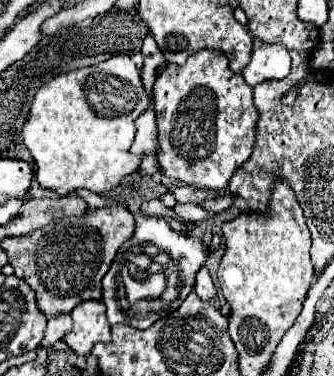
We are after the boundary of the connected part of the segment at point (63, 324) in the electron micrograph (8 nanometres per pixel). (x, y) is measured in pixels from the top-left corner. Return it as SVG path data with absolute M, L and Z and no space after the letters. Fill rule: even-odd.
M57 315L55 319L49 319L41 345L43 347L53 345L55 341L63 339L65 333L69 333L69 331L71 331L71 315Z

